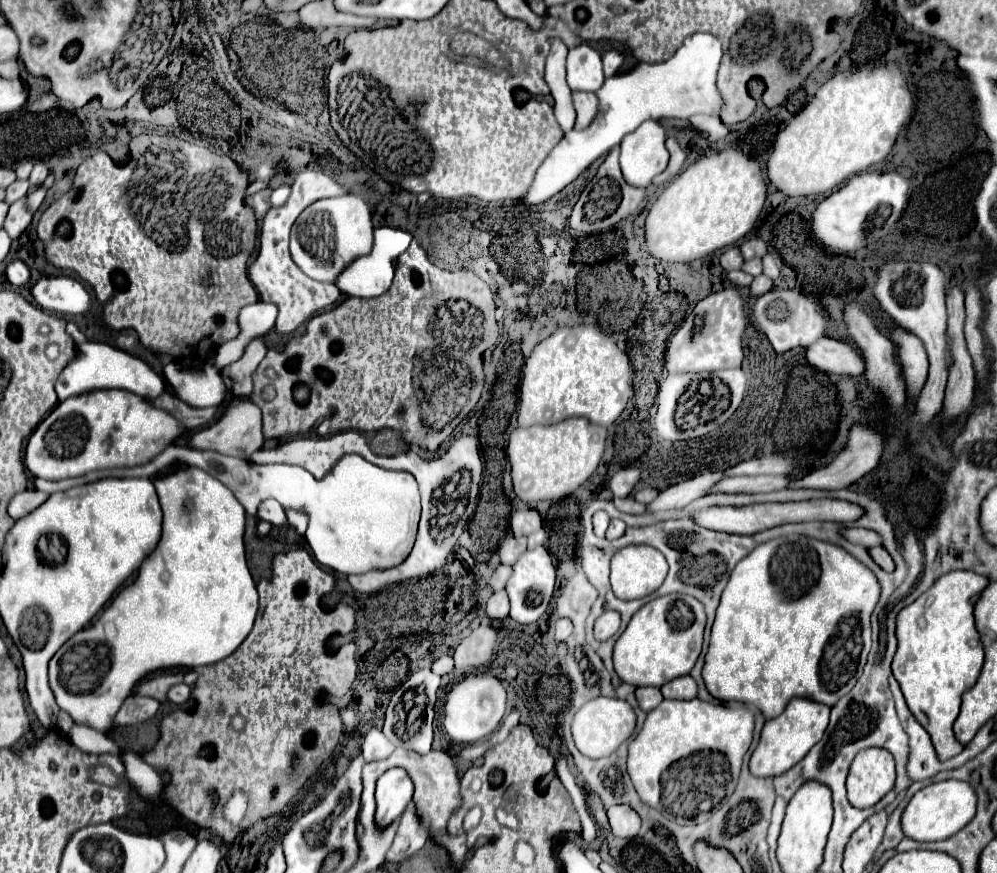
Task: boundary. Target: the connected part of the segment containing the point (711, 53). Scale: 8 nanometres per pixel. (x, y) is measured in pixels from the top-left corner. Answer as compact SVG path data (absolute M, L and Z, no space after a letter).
M711 33L689 35L677 53L663 63L639 63L633 71L613 75L605 79L605 85L597 91L599 113L595 121L581 133L565 133L553 147L543 165L539 167L533 185L521 199L525 205L543 203L573 179L577 179L593 161L607 155L609 149L629 133L635 131L647 119L689 119L697 113L721 119L723 99L717 91L717 71L721 63L721 41Z

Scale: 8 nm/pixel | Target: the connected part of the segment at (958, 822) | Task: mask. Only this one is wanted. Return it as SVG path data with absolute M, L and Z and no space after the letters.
M947 779L939 783L931 783L917 791L903 813L903 833L915 841L941 841L965 827L973 815L977 813L977 793L967 781Z

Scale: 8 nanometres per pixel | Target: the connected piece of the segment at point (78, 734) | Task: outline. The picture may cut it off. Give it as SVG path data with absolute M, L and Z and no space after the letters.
M74 724L68 738L85 753L115 753L119 755L119 747L105 735L84 725Z

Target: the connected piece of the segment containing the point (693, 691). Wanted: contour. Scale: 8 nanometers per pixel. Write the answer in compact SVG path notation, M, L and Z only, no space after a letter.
M691 675L677 677L661 687L665 699L693 699L697 697L697 683Z

